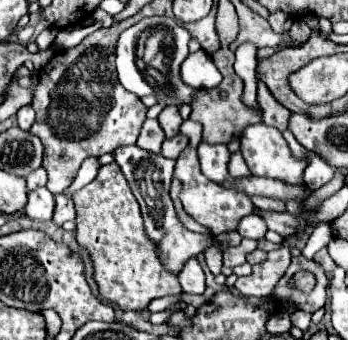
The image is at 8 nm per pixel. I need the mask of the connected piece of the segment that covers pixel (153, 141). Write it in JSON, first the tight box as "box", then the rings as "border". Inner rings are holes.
{"box":[136,119,166,155],"border":[[[146,119],[136,145],[138,145],[140,149],[148,151],[148,153],[156,153],[156,155],[158,155],[164,139],[166,139],[166,135],[164,135],[158,119]]]}

